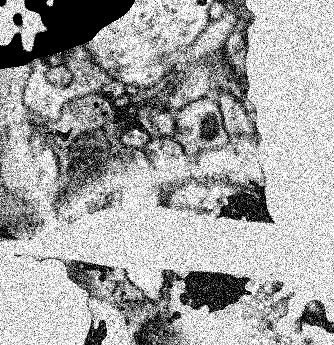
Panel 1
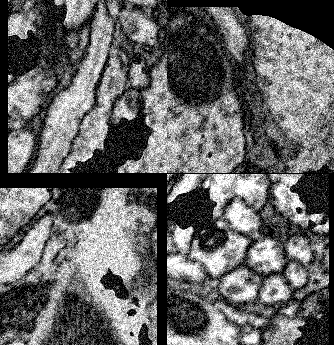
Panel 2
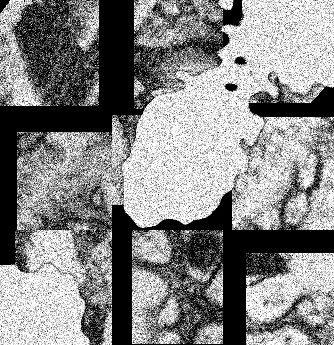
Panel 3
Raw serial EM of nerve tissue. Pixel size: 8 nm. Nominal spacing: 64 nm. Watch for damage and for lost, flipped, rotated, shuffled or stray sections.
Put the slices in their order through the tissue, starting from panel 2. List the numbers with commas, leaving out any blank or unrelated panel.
2, 1, 3

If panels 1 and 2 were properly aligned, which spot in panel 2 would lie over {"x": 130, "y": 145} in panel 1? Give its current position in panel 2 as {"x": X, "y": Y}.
{"x": 285, "y": 282}

